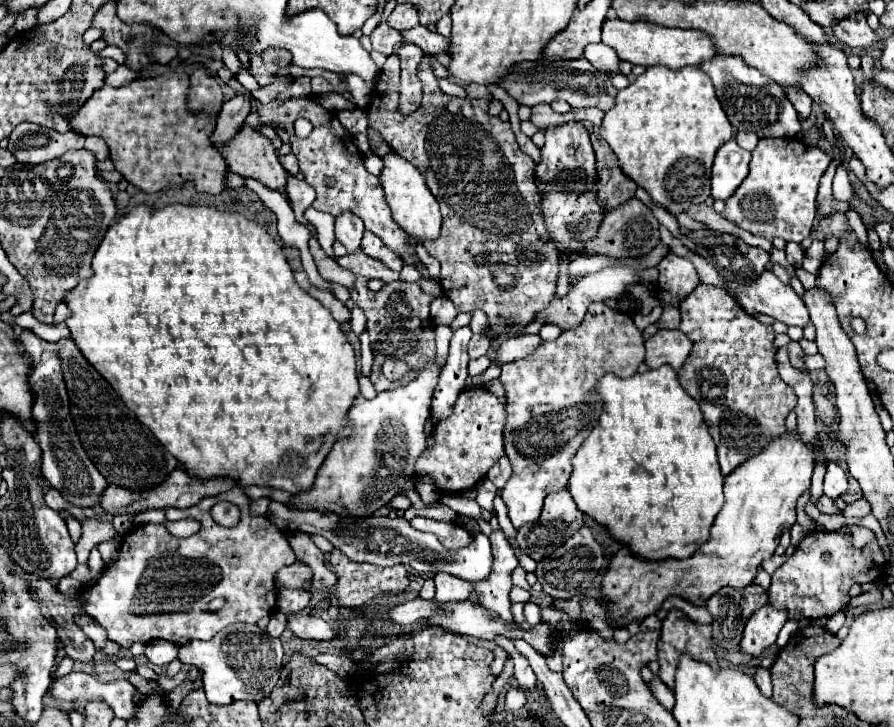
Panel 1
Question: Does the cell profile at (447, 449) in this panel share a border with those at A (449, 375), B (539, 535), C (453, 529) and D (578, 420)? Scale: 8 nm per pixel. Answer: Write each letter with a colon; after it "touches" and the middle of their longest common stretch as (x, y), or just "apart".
A: touches (453, 407)
B: apart
C: apart
D: touches (504, 427)

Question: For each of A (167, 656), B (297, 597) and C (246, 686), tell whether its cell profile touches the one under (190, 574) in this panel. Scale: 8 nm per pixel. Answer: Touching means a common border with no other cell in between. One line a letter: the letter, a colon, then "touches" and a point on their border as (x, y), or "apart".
A: touches (164, 640)
B: touches (275, 601)
C: touches (217, 632)

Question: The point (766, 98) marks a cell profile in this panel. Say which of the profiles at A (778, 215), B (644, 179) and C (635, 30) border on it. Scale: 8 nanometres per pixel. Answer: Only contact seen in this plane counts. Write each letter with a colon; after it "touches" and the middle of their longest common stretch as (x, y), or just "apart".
A: touches (777, 137)
B: touches (717, 98)
C: touches (709, 58)

